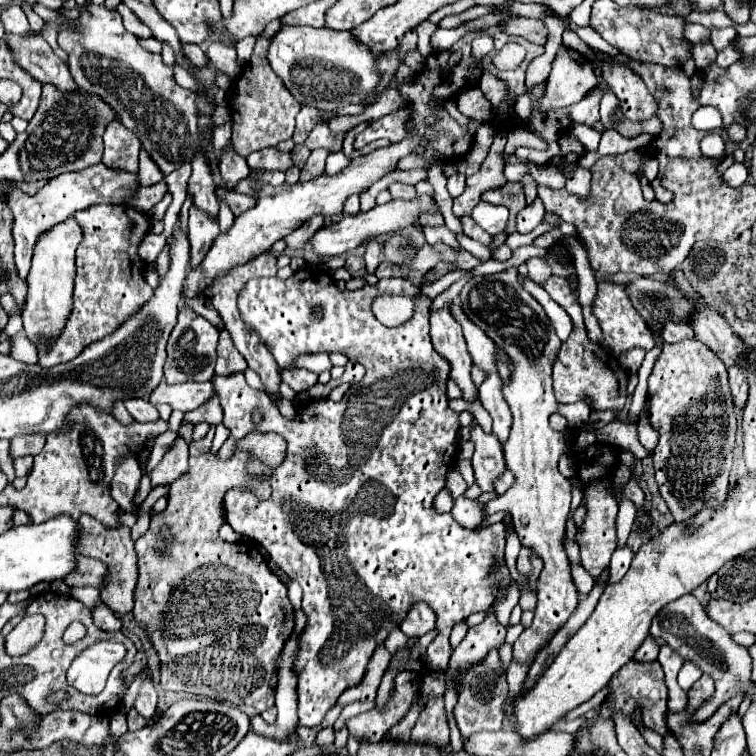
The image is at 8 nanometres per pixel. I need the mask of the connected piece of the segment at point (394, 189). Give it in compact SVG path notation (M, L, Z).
M400 181L392 183L388 187L388 191L392 193L392 197L404 197L404 199L412 199L412 195L416 195L414 185L406 185L406 183L400 183Z

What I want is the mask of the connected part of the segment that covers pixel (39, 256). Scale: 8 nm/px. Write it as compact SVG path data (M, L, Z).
M68 217L64 223L58 223L44 231L34 247L32 269L28 275L28 297L22 311L24 329L32 343L36 343L38 335L54 337L64 327L64 319L72 309L72 287L74 287L74 253L78 243L82 241L82 231L74 217Z

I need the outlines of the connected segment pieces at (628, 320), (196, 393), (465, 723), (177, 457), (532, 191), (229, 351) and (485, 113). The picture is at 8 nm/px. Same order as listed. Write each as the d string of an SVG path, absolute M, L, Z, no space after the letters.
M598 281L598 293L592 303L592 315L598 319L598 325L604 333L602 345L610 349L614 355L620 355L626 349L632 347L644 347L646 351L654 345L652 333L646 327L646 323L640 319L640 313L634 309L626 285L624 283L612 283L612 281Z
M160 383L156 387L156 391L152 391L150 395L150 403L158 405L158 403L168 403L172 405L172 409L178 411L192 411L196 407L200 407L202 403L206 403L210 397L214 395L214 387L212 383L180 383L180 385L168 385L168 383Z
M490 651L488 659L470 671L462 675L462 687L460 687L460 699L456 703L456 723L460 727L460 733L464 739L468 735L478 733L478 731L500 731L502 729L502 719L504 719L504 701L508 695L508 685L506 677L500 669L500 657L498 651Z
M182 435L176 437L174 445L164 453L162 461L156 469L152 469L152 487L162 483L172 483L184 473L184 459L186 459L186 439Z
M526 174L521 182L524 185L524 193L526 198L527 205L530 205L534 201L534 199L537 197L537 186L538 184L536 181L532 178L530 174Z
M226 329L220 331L220 343L217 346L217 361L215 372L218 375L231 375L236 371L244 371L246 363L244 357L234 349L230 335L226 333Z
M464 87L456 97L458 111L478 123L492 123L492 109L479 87Z

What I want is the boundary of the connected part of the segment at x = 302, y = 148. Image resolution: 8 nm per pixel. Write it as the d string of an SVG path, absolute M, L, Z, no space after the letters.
M295 145L294 149L291 152L291 159L294 165L296 165L301 170L306 164L310 154L311 150L309 150L305 145Z

